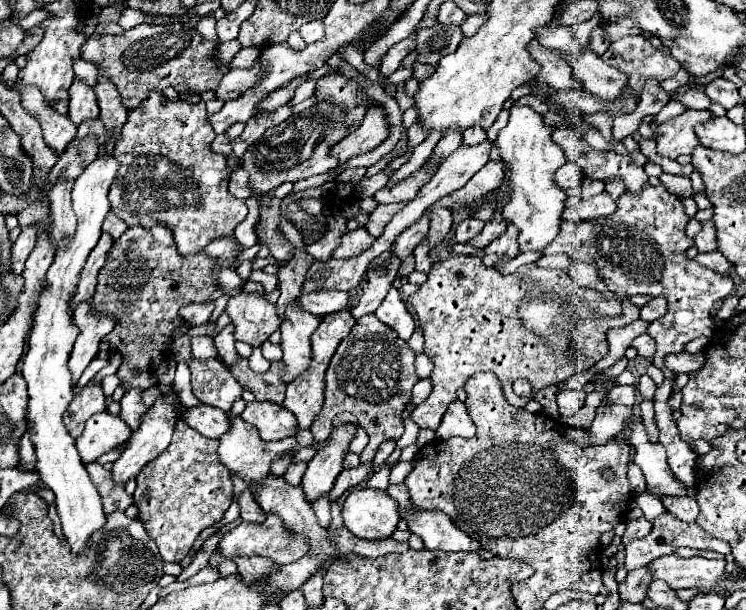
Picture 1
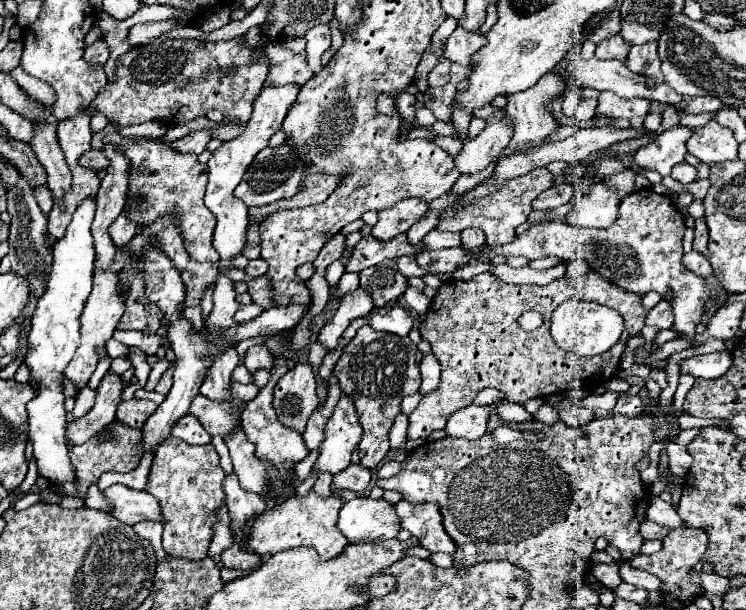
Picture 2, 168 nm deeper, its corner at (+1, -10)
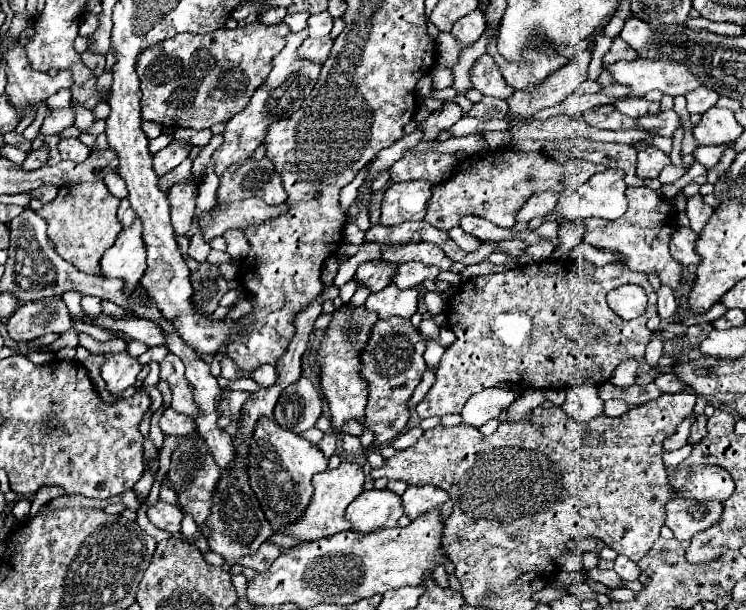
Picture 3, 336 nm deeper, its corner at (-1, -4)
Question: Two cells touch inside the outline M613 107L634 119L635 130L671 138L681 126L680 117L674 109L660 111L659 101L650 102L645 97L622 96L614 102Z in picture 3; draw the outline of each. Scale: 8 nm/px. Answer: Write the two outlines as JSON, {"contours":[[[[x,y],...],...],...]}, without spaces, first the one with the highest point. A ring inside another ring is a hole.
{"contours":[[[[632,95],[622,96],[614,102],[613,107],[619,110],[621,114],[630,116],[632,119],[640,116],[655,115],[660,111],[660,102],[650,102],[645,97],[634,97]]],[[[674,109],[658,112],[655,115],[640,116],[634,119],[635,130],[648,131],[657,136],[671,138],[675,130],[681,126],[679,115]]]]}

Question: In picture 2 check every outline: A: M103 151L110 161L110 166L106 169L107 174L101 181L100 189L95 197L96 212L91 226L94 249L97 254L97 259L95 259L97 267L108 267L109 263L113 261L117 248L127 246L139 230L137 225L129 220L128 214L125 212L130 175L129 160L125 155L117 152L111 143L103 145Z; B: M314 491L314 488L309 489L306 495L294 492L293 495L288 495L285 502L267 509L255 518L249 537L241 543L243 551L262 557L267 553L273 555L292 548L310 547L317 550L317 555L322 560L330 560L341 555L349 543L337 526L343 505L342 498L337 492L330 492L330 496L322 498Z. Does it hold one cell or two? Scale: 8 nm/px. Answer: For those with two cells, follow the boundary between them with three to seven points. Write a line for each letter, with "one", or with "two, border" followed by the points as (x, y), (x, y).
A: two, border (124, 211), (107, 227), (107, 234), (117, 247)
B: one

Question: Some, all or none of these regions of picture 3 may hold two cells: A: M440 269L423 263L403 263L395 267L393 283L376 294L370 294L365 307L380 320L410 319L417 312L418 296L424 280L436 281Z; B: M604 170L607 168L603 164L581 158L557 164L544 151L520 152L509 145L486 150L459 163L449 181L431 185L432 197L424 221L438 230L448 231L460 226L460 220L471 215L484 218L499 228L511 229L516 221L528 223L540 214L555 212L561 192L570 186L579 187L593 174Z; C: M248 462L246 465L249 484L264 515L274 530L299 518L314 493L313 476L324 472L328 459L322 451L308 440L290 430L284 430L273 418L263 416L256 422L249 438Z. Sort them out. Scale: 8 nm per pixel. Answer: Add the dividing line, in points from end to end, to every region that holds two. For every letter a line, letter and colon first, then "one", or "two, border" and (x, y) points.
A: two, border (393, 282), (400, 289), (419, 288)
B: two, border (559, 193), (549, 189), (537, 191), (521, 206), (516, 215), (517, 220)
C: one

